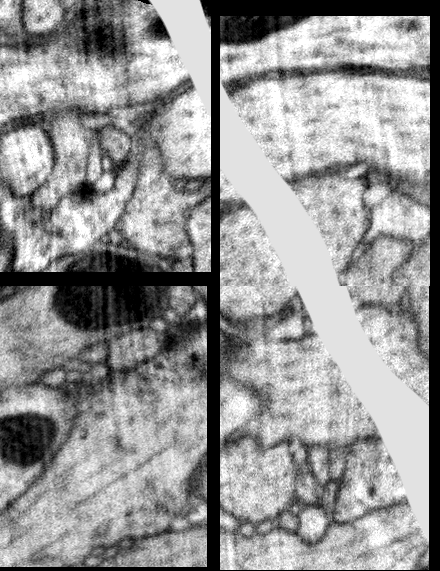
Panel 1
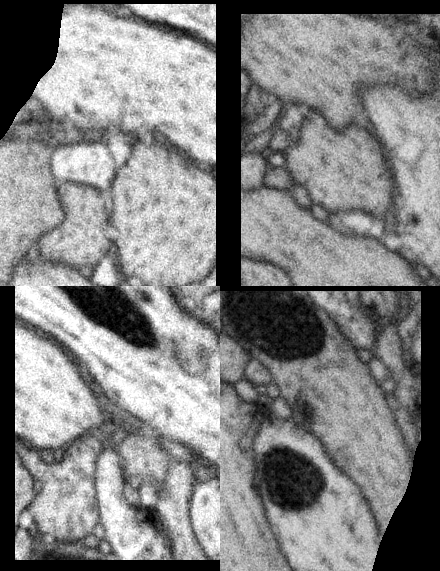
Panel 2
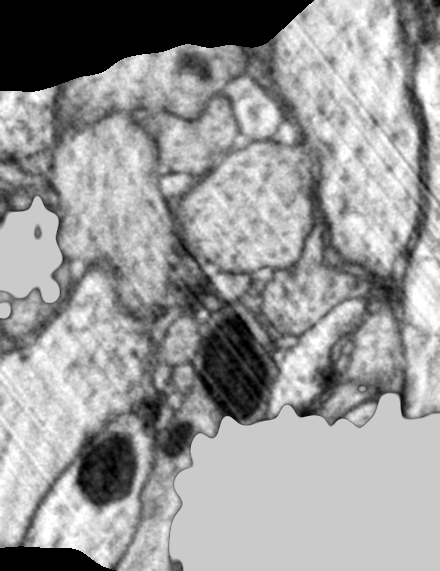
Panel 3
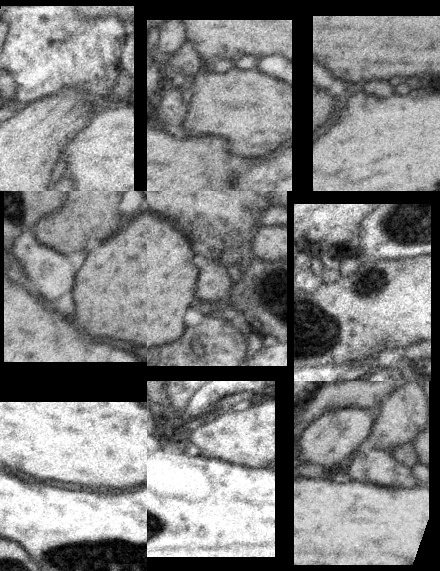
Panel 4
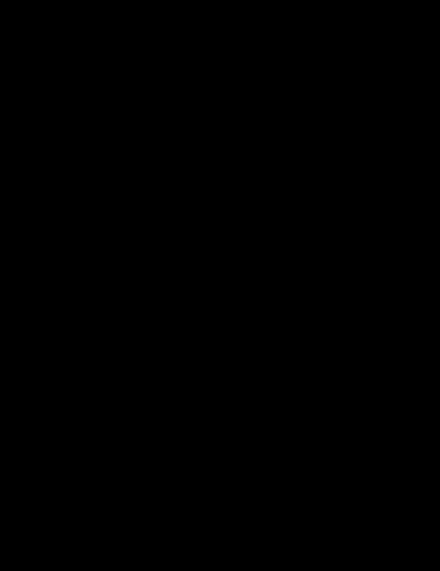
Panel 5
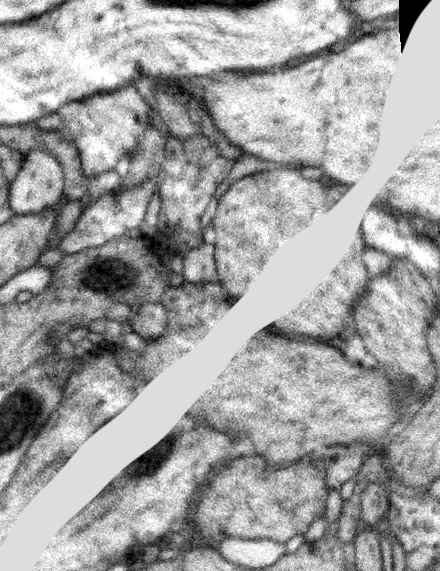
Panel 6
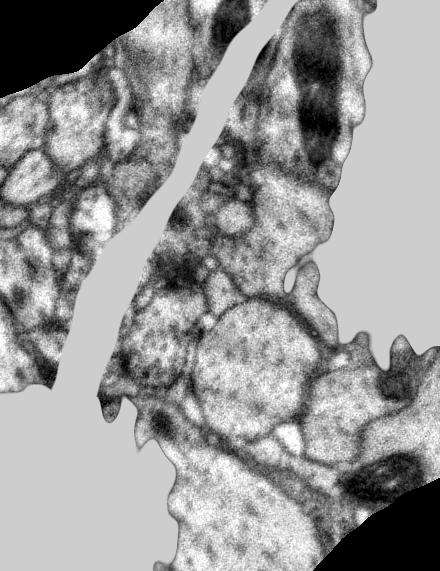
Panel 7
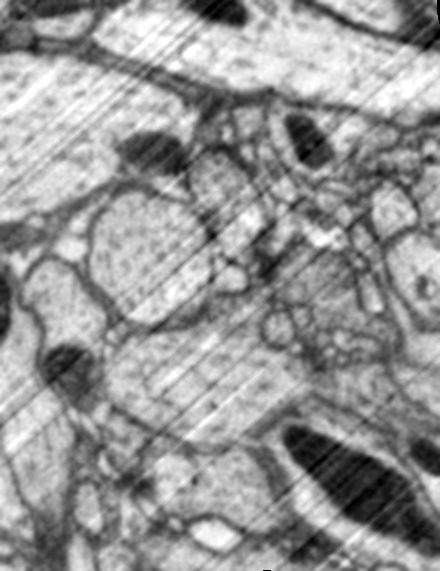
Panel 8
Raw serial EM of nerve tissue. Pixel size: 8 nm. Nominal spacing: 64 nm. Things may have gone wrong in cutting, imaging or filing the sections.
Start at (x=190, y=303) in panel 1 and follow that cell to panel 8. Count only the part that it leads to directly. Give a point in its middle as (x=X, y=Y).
(x=227, y=278)

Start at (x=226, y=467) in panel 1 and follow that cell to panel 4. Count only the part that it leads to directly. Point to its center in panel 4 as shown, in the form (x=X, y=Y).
(x=255, y=112)

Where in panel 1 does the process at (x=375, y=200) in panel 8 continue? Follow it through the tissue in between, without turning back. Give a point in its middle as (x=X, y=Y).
(x=26, y=155)

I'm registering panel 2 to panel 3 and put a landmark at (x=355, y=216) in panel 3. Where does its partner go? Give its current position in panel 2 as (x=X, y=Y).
(x=28, y=408)

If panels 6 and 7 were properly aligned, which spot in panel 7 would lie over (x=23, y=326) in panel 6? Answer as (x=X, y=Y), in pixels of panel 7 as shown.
(x=156, y=100)

